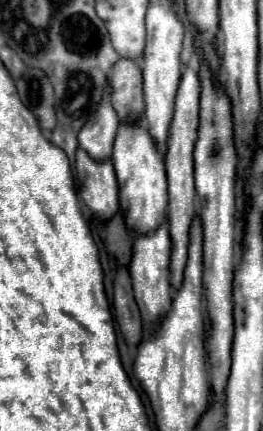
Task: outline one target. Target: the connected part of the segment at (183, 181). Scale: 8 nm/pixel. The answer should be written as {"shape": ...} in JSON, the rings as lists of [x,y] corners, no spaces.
{"shape":[[[185,65],[181,83],[175,97],[175,111],[173,121],[169,127],[169,139],[167,139],[167,153],[165,153],[165,169],[167,169],[167,181],[169,181],[169,231],[173,241],[171,251],[171,285],[173,289],[179,287],[179,275],[183,275],[183,263],[187,261],[187,235],[191,219],[195,217],[195,185],[193,185],[193,145],[197,141],[197,129],[199,129],[199,75],[195,69]]]}

